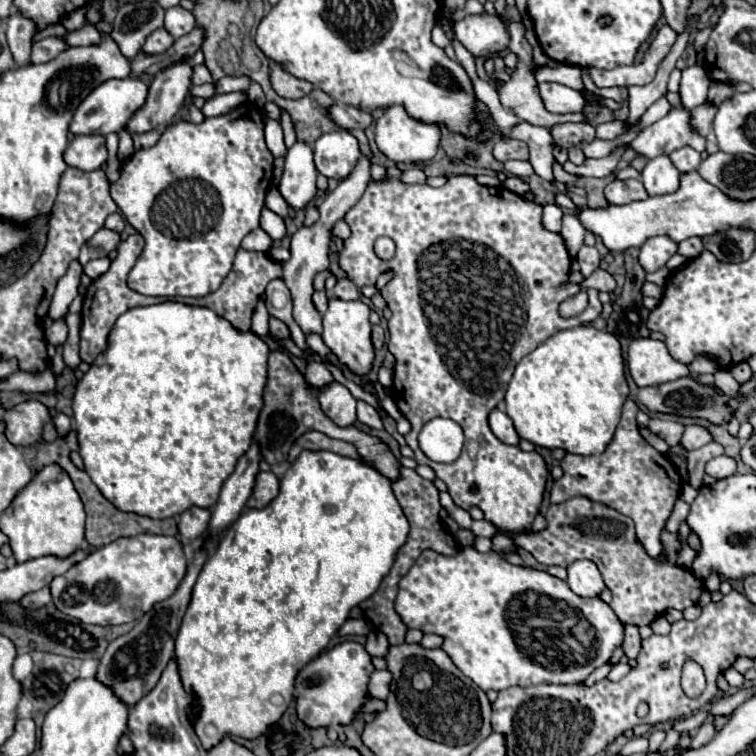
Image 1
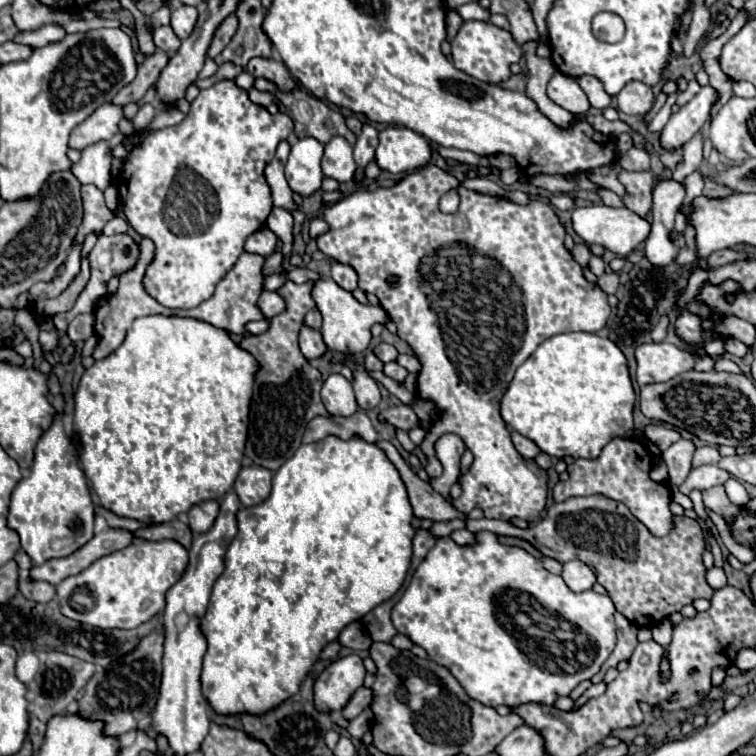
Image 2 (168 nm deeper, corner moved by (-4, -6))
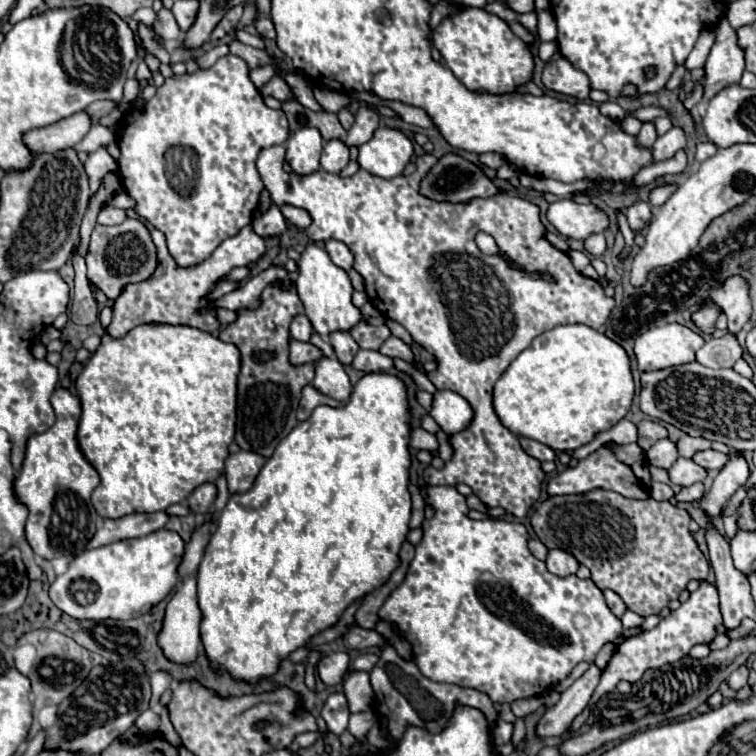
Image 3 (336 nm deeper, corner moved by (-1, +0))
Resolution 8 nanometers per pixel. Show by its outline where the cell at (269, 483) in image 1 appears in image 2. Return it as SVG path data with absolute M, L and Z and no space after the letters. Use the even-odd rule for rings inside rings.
M260 465L244 467L234 483L234 491L244 507L258 505L260 501L264 501L270 493L270 487L272 487L272 471Z

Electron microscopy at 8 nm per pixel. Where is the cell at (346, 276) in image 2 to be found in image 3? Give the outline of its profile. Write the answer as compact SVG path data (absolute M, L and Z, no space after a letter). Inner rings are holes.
M327 241L325 243L325 251L327 251L327 255L331 257L331 261L337 267L341 267L345 271L353 269L353 253L347 249L345 243L341 243L341 241Z

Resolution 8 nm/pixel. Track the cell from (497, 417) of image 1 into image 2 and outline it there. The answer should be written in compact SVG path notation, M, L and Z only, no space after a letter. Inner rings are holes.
M512 431L512 443L514 443L516 451L518 451L524 459L534 459L534 457L540 453L540 447L538 447L534 441L522 437L522 435L516 433L516 431Z

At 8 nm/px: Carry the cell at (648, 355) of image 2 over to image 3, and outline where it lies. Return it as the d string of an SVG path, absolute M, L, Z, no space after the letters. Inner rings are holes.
M671 323L655 327L637 337L635 357L639 371L657 371L673 365L695 361L695 351L703 345L703 337L685 325Z

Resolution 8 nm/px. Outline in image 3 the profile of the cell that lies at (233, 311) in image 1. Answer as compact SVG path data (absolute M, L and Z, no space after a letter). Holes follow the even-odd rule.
M147 225L147 227L151 231L151 239L157 247L157 269L147 281L129 283L123 287L121 295L113 303L113 321L109 325L109 335L123 337L133 327L137 327L141 323L153 323L153 321L155 323L171 323L171 325L189 325L189 327L203 329L207 333L217 333L221 329L221 321L217 319L217 307L213 305L213 299L209 299L209 295L213 293L217 283L225 275L229 275L229 271L233 267L251 265L265 253L263 239L259 235L255 235L253 227L249 225L249 227L241 229L233 239L225 239L225 243L221 243L217 247L217 251L213 251L213 255L205 263L201 263L201 267L181 269L173 263L169 251L167 251L165 235L151 225Z

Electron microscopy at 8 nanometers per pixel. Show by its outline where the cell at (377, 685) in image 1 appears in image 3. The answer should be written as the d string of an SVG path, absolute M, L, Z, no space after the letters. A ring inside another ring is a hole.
M335 691L329 695L329 699L323 705L321 711L327 729L335 735L341 735L347 729L347 717L349 717L349 709L347 709L347 697L343 691Z

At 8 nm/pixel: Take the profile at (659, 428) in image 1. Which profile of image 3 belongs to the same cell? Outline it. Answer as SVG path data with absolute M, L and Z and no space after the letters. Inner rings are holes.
M641 421L637 425L639 429L639 445L647 451L649 447L653 447L659 439L667 437L667 429L661 425L661 423L655 423L655 421Z

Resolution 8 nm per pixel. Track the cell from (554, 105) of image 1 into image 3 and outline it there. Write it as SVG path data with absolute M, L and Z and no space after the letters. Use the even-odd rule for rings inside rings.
M557 59L545 65L543 69L543 85L555 93L569 95L575 99L589 97L589 79L583 71L577 71L567 59Z

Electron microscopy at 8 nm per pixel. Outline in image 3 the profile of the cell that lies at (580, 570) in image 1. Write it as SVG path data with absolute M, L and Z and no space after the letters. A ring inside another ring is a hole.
M551 549L549 557L547 557L547 569L557 575L557 577L567 577L567 575L575 575L579 569L577 559L571 553L565 553L561 549Z

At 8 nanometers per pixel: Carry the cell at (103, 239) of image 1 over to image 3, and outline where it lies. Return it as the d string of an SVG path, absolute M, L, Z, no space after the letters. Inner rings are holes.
M125 219L121 225L113 227L95 225L85 261L87 261L89 283L101 289L113 301L121 293L121 287L125 287L127 283L145 281L149 279L149 275L153 275L157 265L157 255L147 227L137 219Z

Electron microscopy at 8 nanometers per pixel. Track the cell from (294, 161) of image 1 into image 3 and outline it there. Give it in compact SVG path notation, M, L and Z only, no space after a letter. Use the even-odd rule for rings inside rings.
M303 127L301 131L295 131L287 139L285 147L287 147L285 161L291 165L291 169L297 175L311 175L319 169L323 139L321 139L321 133L317 129Z

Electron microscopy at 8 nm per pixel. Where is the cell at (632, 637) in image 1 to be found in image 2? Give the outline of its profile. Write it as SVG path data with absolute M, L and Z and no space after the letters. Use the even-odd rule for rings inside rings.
M616 611L616 637L618 637L618 643L616 643L616 649L612 651L612 655L608 657L608 661L606 661L606 663L602 665L602 669L598 671L598 675L592 677L594 683L598 683L598 681L604 677L604 673L606 673L608 667L616 667L618 661L622 661L622 659L630 659L634 647L638 645L638 641L636 641L636 633L638 633L638 627L632 625L622 613Z

